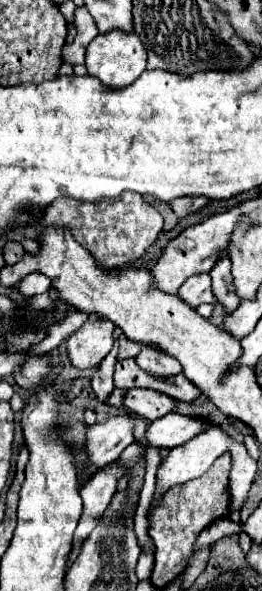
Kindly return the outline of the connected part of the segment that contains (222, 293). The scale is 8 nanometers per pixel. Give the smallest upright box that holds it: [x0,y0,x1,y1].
[210,253,240,313]

